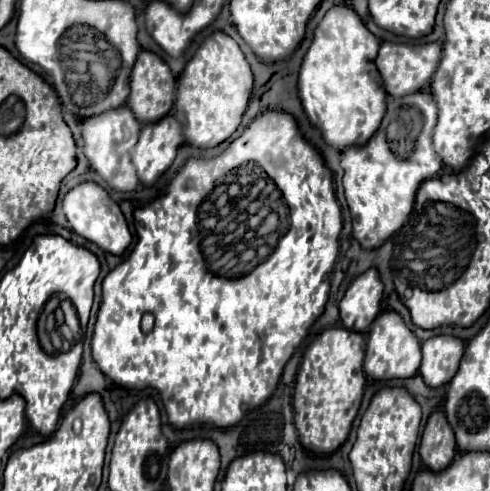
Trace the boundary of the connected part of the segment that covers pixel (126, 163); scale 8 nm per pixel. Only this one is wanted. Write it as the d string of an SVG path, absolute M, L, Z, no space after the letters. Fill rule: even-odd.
M128 106L108 110L100 116L92 116L82 122L82 138L84 138L84 154L90 162L90 166L108 182L110 188L118 192L132 192L138 186L136 168L132 164L130 152L134 144L138 142L142 124L138 124L136 116L130 112Z

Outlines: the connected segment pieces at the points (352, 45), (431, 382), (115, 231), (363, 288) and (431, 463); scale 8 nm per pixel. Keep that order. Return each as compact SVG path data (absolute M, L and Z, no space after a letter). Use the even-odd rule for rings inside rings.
M346 6L330 8L322 18L322 22L318 24L318 28L314 30L314 40L300 66L298 90L300 90L302 108L310 124L318 128L322 132L324 142L334 146L336 150L348 148L350 144L366 144L366 140L370 140L370 136L378 130L378 124L386 114L386 90L374 66L378 48L380 48L380 40L374 34L370 34L370 30L364 28L358 14Z
M434 336L422 344L420 376L426 386L440 388L454 378L464 352L464 342L454 336Z
M84 182L76 188L72 188L64 198L64 214L66 214L70 230L80 234L88 242L94 242L104 252L122 256L126 252L126 248L130 246L132 236L130 236L124 214L120 212L118 204L110 198L110 194L102 186L98 186L96 182Z
M376 268L360 274L346 290L340 302L340 322L346 330L364 334L374 318L380 314L382 300L382 282Z
M436 410L428 418L428 424L422 434L420 456L422 456L424 466L432 472L442 472L456 456L454 432L448 426L442 410Z

